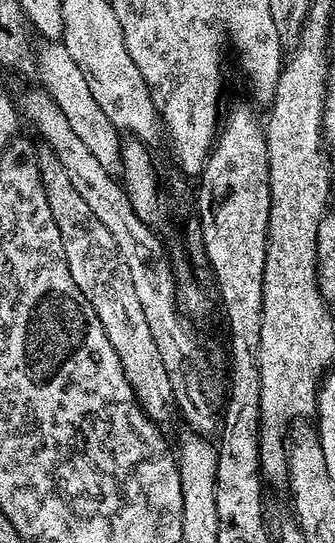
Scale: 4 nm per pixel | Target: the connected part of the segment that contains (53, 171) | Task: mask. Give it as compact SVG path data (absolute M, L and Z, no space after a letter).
M46 146L37 147L36 159L40 165L42 190L46 190L46 202L50 202L50 214L54 214L54 226L58 226L58 234L62 234L62 250L66 250L70 278L74 278L74 286L82 290L86 302L94 306L94 314L98 314L98 322L102 322L102 330L106 330L106 336L122 362L136 400L150 419L161 426L167 425L172 410L174 414L170 378L166 378L166 366L162 366L158 346L154 346L154 338L150 338L150 325L146 322L146 314L142 314L142 305L138 303L130 269L126 267L126 262L122 262L110 230L98 222L96 215L90 211L90 205L70 183L66 166L58 162L54 150Z

